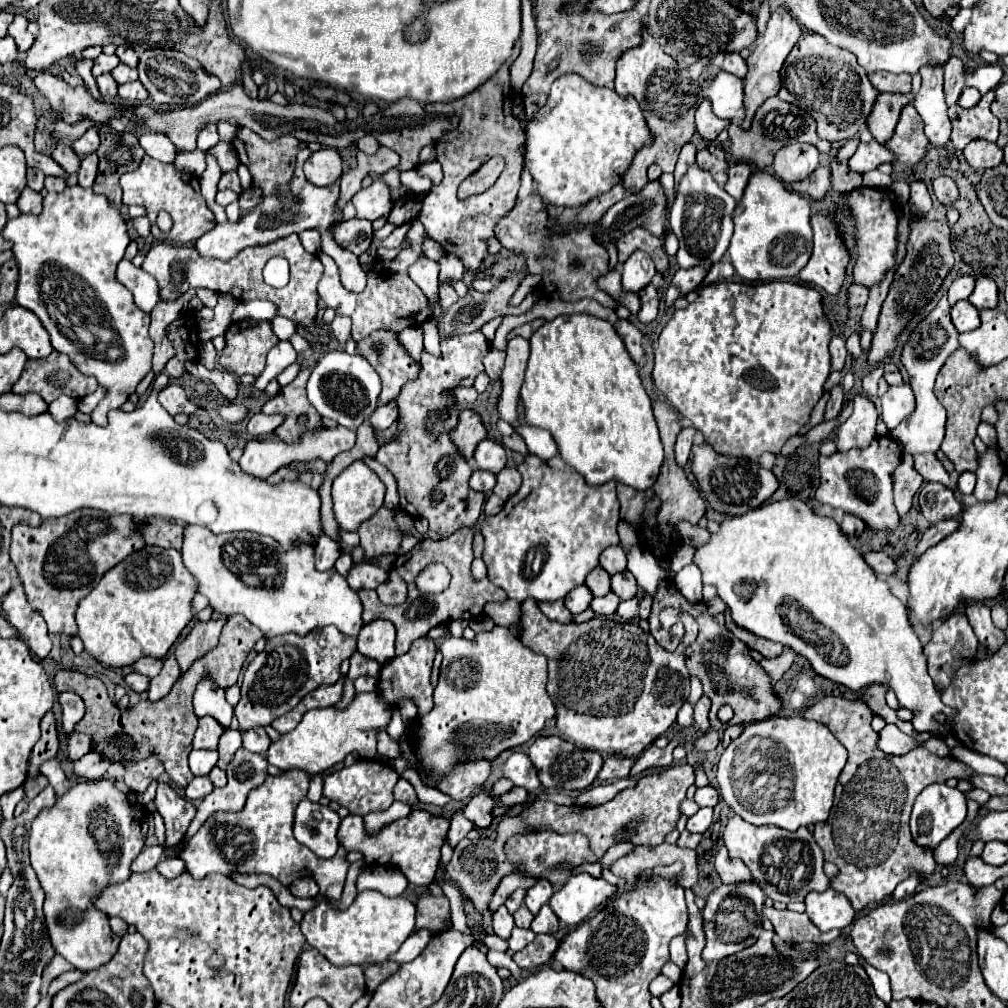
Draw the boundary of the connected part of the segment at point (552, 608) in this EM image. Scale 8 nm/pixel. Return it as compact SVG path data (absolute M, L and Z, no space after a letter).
M563 600L553 602L553 604L541 602L539 608L541 608L541 612L543 612L547 618L551 618L551 620L557 620L557 622L561 622L561 624L571 624L571 622L573 622L573 614L565 608Z

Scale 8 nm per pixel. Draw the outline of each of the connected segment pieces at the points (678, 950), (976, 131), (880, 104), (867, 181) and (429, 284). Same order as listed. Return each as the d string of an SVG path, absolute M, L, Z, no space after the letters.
M685 934L677 936L675 942L671 942L671 962L675 962L679 968L683 968L687 964L687 952L685 952L683 938L685 938Z
M995 88L989 90L973 108L949 108L949 116L953 122L951 150L959 152L963 150L963 146L967 146L975 138L997 142L999 120L989 110L993 100L995 100Z
M879 94L869 122L869 130L877 142L885 144L893 136L899 114L905 104L909 104L907 94Z
M877 169L866 172L862 176L862 186L886 189L893 183L893 180L890 175L883 174Z
M423 258L419 262L415 262L411 268L409 268L409 276L421 286L421 290L429 296L429 302L435 304L435 312L432 316L439 314L439 282L437 282L437 276L439 276L439 264L435 260L429 260L429 258Z

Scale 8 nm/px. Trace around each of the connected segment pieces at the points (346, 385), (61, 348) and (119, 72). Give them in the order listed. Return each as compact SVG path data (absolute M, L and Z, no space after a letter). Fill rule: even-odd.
M345 350L327 352L315 364L307 382L307 396L309 402L317 408L317 412L325 418L337 420L341 426L349 430L357 430L375 412L379 390L379 374L375 374L373 366L365 358L361 358L361 354L351 356Z
M69 186L61 194L49 192L43 198L43 212L39 216L19 214L11 218L3 228L3 238L13 242L15 262L19 266L19 284L15 302L41 320L51 336L51 344L57 352L63 352L83 372L93 374L101 386L107 388L107 396L91 412L91 420L99 426L107 424L107 412L121 408L129 394L151 370L153 342L149 338L149 314L139 310L131 298L131 292L115 280L115 268L125 254L131 238L127 233L126 221L119 216L119 210L109 206L107 198L97 196L91 188ZM117 346L121 356L111 360L107 350Z
M119 64L111 74L113 74L113 78L115 78L119 84L127 84L127 82L137 80L137 70L135 70L135 68L129 68L129 66L125 66L125 64Z

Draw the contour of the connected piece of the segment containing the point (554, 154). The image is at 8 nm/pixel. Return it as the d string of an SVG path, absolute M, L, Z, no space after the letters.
M565 74L553 82L547 104L525 124L523 168L531 174L545 204L585 206L619 184L637 150L651 140L653 134L635 98L595 86L579 74Z

